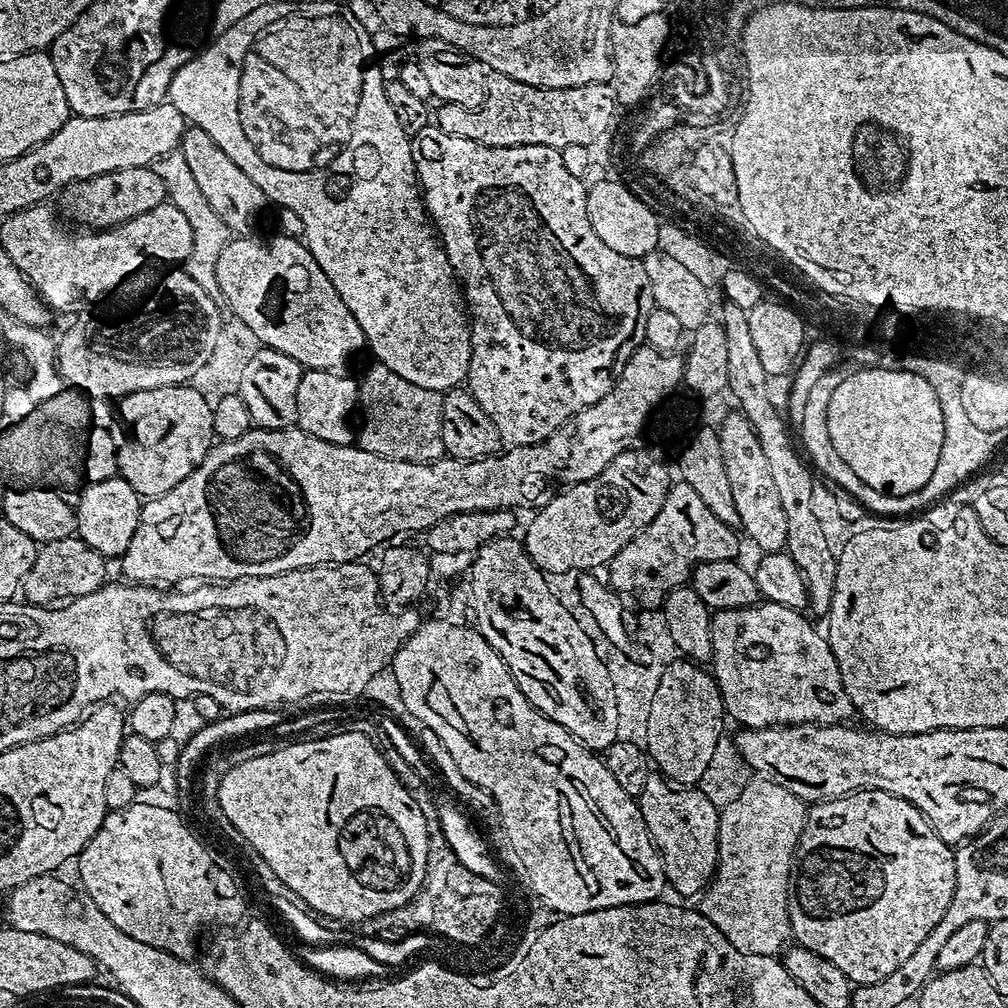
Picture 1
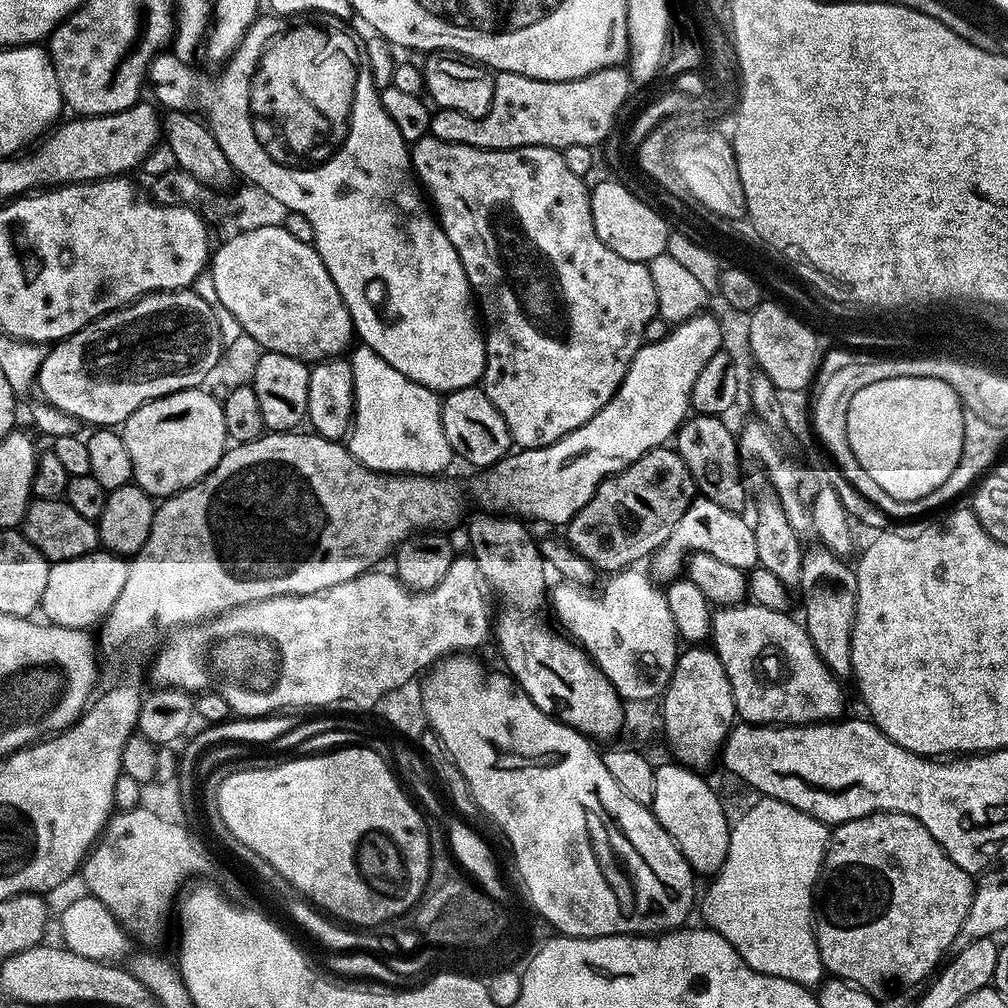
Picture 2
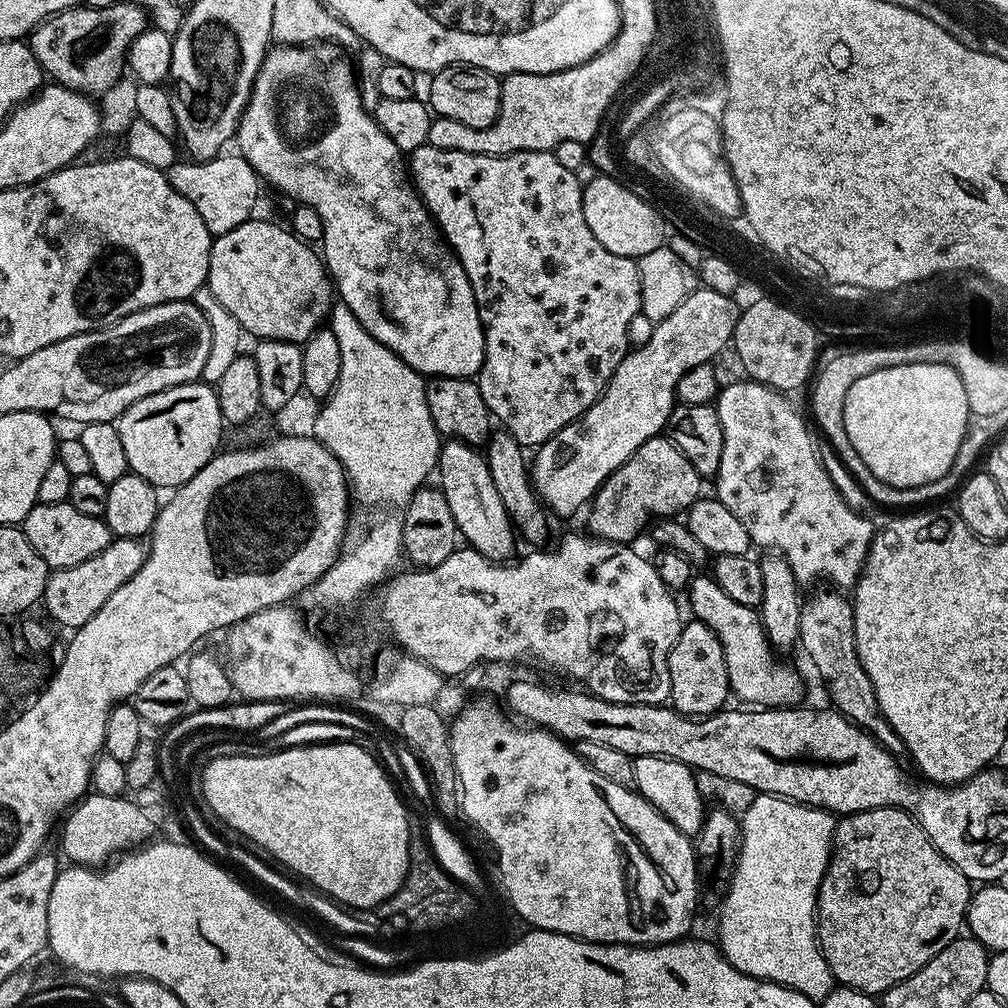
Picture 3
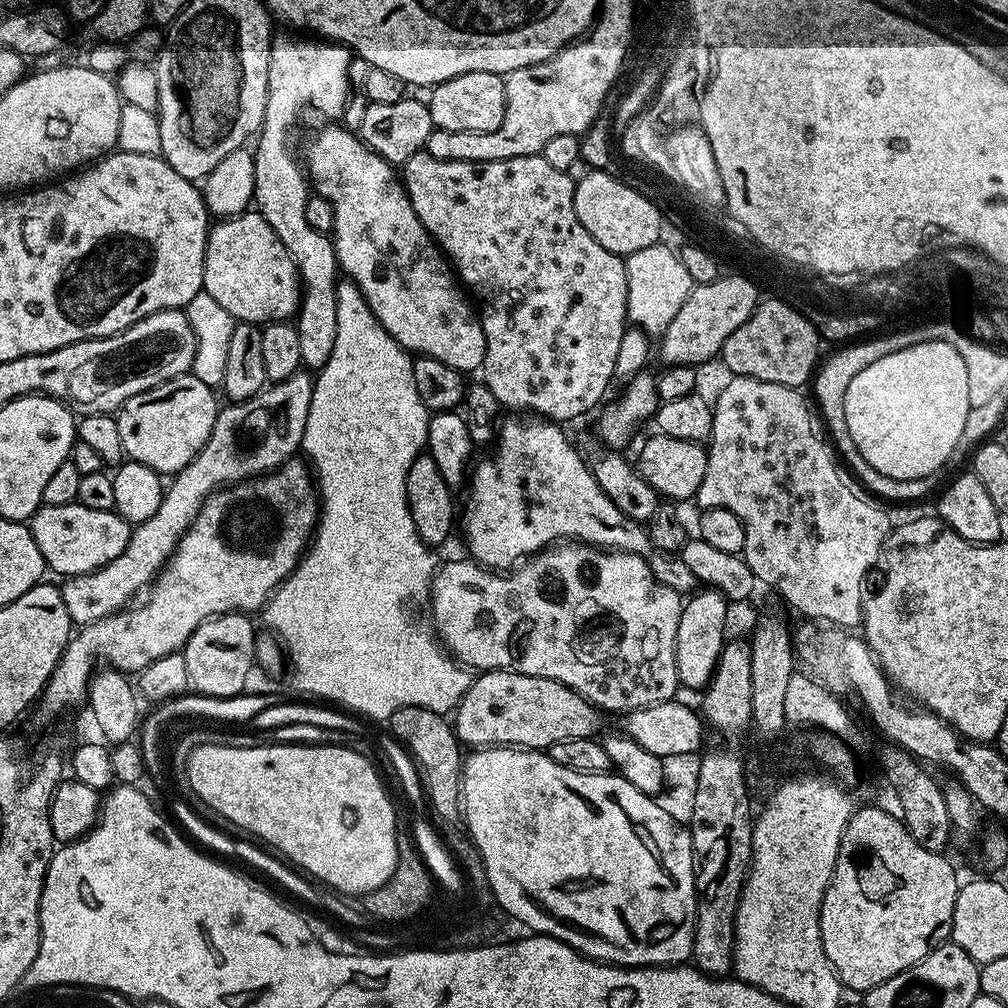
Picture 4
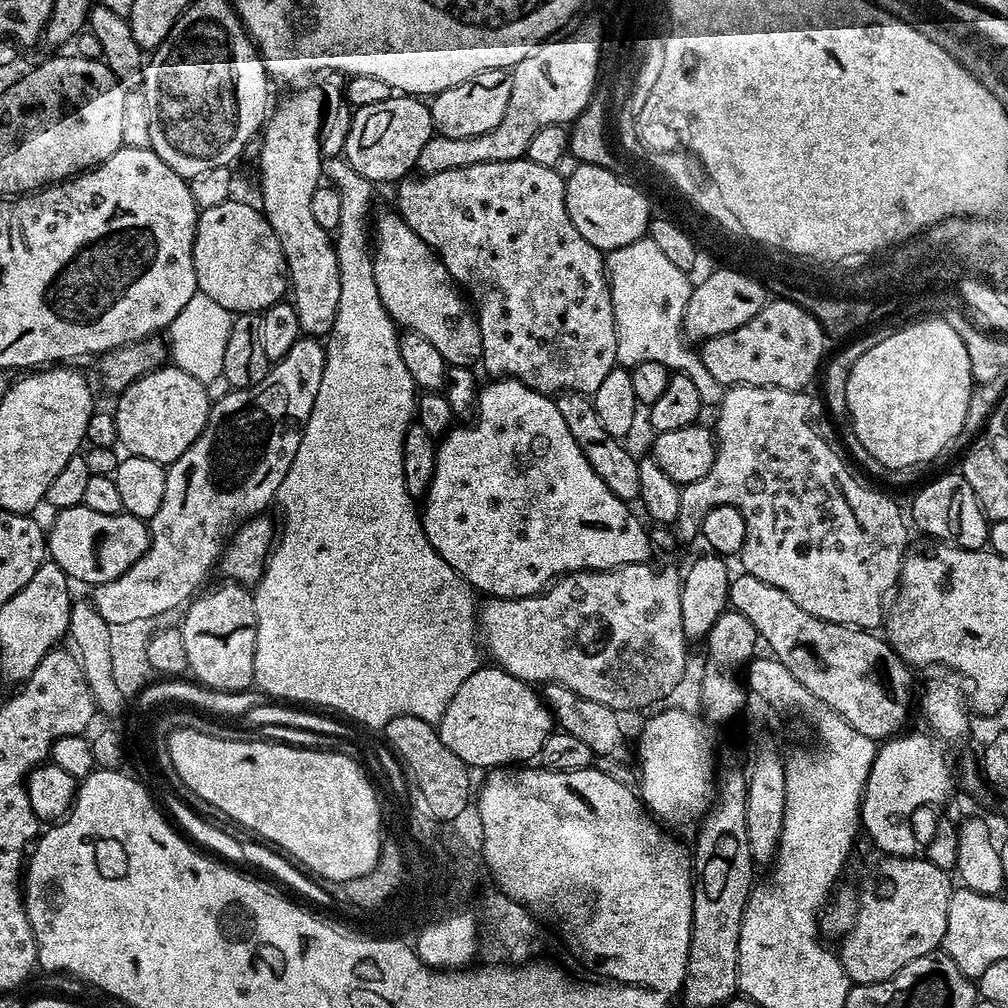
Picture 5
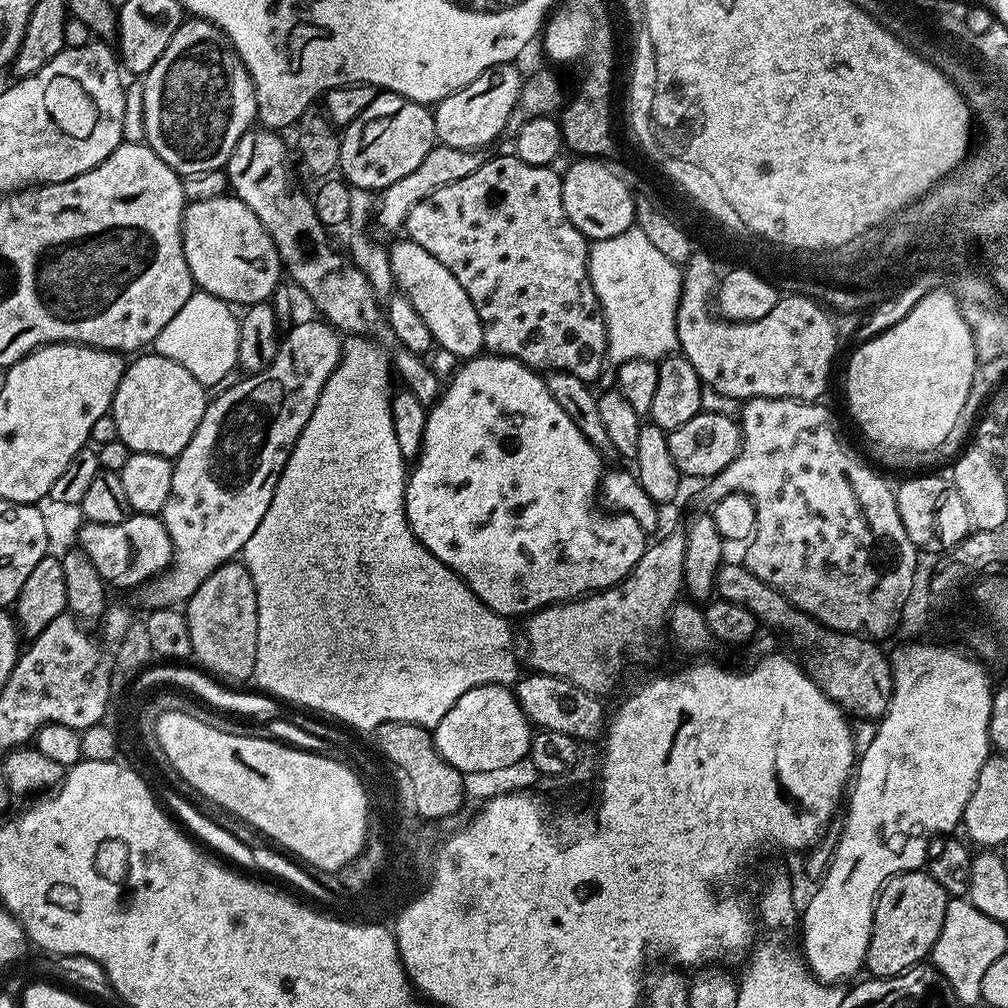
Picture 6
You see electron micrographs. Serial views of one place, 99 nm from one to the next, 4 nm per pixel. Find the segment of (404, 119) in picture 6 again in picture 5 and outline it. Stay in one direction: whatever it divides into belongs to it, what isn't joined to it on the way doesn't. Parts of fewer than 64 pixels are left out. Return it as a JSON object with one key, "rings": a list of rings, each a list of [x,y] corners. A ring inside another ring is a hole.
{"rings":[[[394,94],[386,98],[386,102],[353,111],[350,134],[346,134],[342,155],[358,174],[362,174],[362,178],[372,181],[373,185],[391,185],[405,179],[416,168],[422,146],[426,146],[433,135],[431,107],[415,96]]]}

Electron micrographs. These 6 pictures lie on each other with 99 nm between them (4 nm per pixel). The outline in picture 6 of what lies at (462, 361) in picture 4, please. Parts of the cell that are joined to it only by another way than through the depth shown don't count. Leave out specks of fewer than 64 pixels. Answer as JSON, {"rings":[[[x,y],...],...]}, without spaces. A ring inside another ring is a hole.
{"rings":[[[401,238],[396,245],[388,248],[388,262],[392,271],[395,287],[410,302],[414,302],[414,310],[422,314],[426,326],[430,326],[433,341],[459,358],[479,356],[485,351],[482,322],[478,318],[478,310],[474,310],[474,302],[470,302],[470,294],[462,290],[458,278],[434,258],[418,242]]]}

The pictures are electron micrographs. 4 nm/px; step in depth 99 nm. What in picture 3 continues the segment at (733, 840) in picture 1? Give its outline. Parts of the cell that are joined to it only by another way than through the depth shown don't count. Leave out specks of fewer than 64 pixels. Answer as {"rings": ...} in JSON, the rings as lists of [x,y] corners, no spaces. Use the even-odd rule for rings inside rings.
{"rings":[[[756,794],[753,797],[740,820],[740,853],[736,856],[736,869],[728,881],[728,891],[719,901],[718,947],[734,967],[742,970],[742,974],[785,984],[787,988],[798,990],[798,994],[806,994],[806,998],[822,1002],[833,990],[834,977],[820,952],[816,934],[816,896],[832,854],[837,817],[825,809],[795,804],[783,796]]]}

